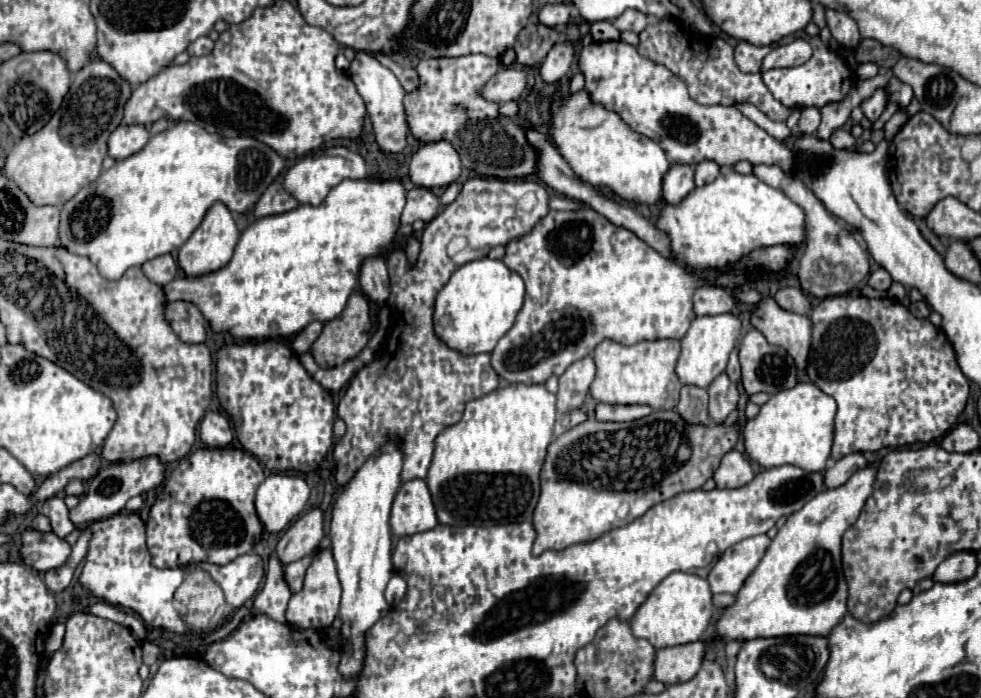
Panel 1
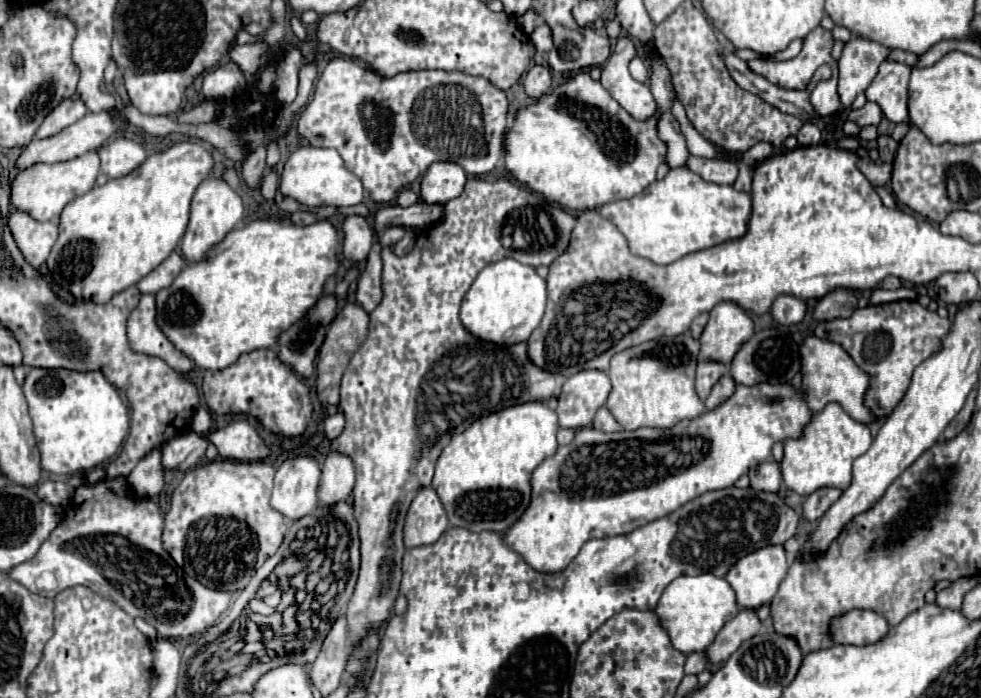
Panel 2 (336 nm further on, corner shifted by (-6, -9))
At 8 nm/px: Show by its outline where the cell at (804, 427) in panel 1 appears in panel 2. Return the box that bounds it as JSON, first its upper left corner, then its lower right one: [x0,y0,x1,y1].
[782,404,872,496]

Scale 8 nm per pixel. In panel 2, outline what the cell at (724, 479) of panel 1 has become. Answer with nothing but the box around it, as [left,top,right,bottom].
[750,462,782,492]

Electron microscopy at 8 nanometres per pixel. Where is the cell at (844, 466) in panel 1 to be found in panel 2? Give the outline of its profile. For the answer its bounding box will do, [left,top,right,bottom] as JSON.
[802,488,842,522]

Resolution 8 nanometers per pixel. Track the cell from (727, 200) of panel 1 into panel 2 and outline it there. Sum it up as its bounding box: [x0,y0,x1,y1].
[598,166,750,264]

